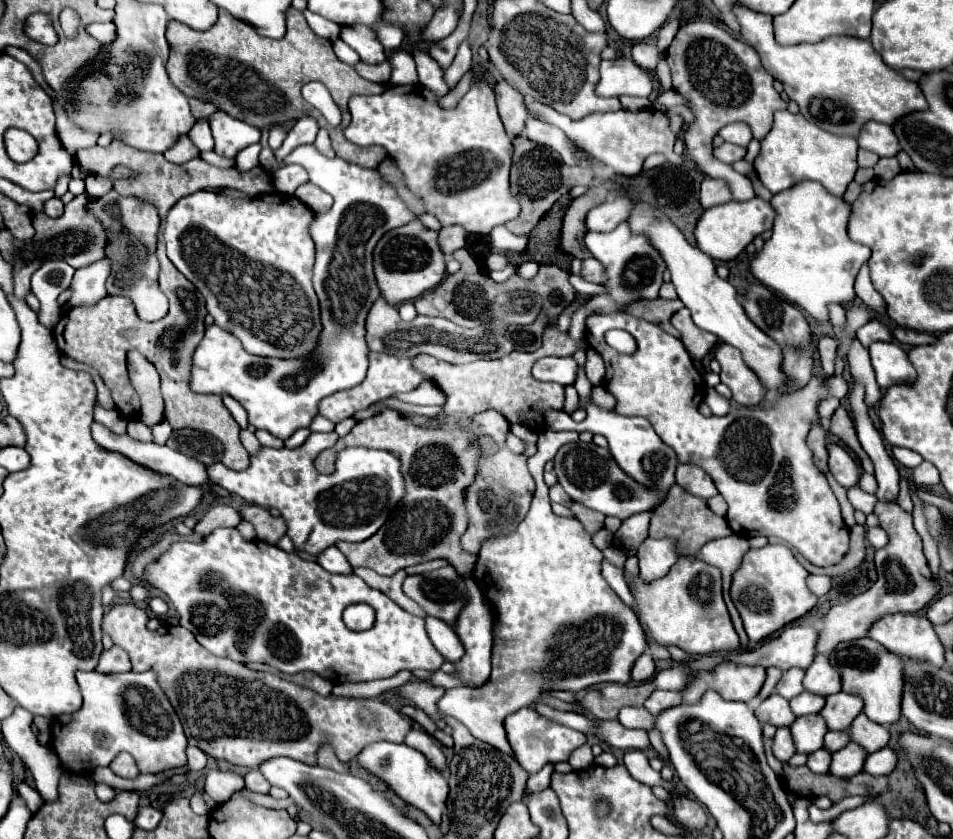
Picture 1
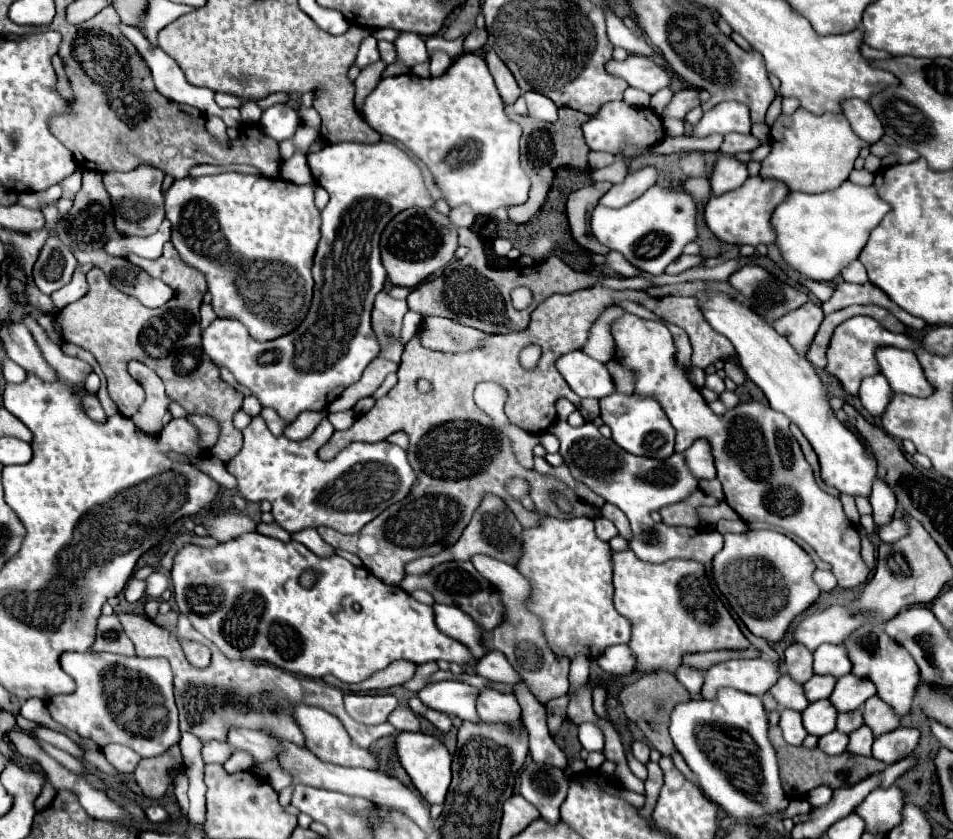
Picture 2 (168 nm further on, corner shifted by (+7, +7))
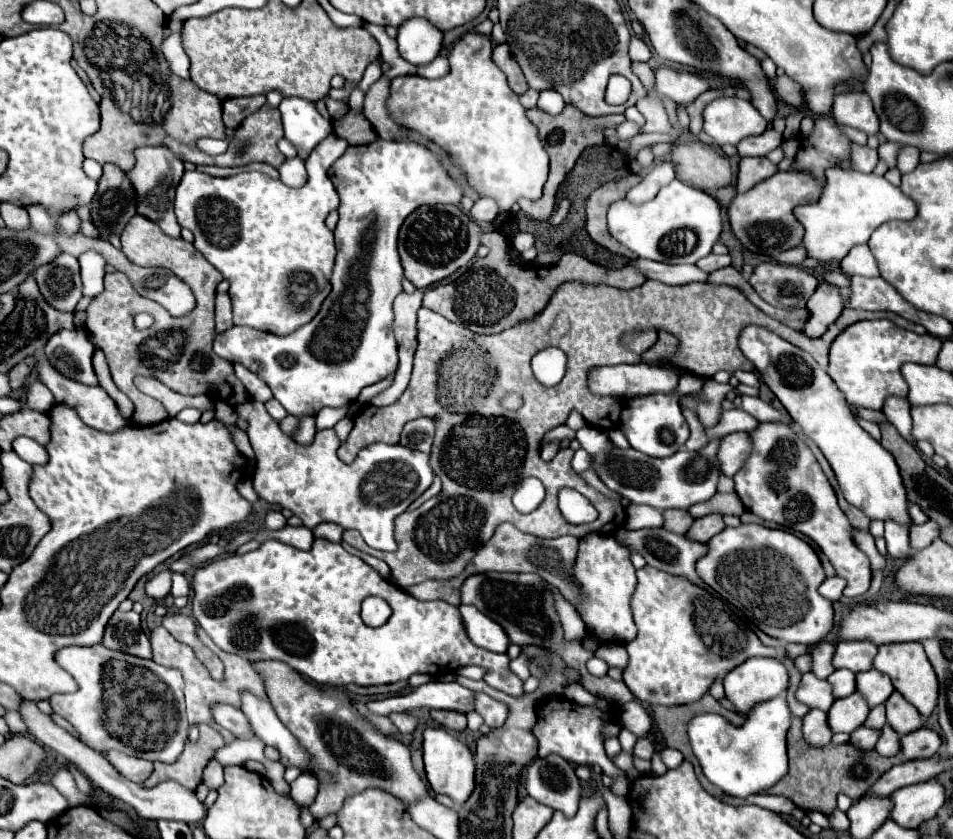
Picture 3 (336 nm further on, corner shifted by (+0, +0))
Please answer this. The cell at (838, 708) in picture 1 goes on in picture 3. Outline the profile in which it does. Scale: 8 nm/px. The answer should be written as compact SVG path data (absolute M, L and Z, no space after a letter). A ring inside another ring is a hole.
M870 669L870 671L864 671L864 673L858 673L856 675L856 691L860 695L864 695L868 707L876 707L876 705L882 705L894 691L890 679L876 671L876 669Z

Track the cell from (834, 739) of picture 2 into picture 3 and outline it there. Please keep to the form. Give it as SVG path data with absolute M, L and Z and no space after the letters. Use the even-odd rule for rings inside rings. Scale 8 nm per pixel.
M858 727L852 735L850 735L850 741L854 747L860 747L860 749L872 749L876 739L878 739L880 731L872 731L868 727Z

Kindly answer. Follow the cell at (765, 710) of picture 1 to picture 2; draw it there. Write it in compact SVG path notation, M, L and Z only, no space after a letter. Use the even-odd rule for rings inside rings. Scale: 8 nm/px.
M783 674L779 678L779 682L769 690L779 704L787 706L787 708L793 708L793 710L805 710L809 706L809 700L805 696L805 690L799 682L795 682L789 674Z

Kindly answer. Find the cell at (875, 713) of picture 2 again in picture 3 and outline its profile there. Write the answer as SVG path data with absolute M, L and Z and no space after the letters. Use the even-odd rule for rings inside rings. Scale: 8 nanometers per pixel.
M894 691L884 705L886 705L886 721L898 735L912 733L924 725L916 707L912 707L900 693Z

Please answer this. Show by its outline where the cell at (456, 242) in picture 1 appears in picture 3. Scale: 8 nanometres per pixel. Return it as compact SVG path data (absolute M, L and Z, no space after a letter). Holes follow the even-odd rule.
M478 199L470 209L470 219L478 225L492 223L496 215L498 215L498 205L494 199Z

